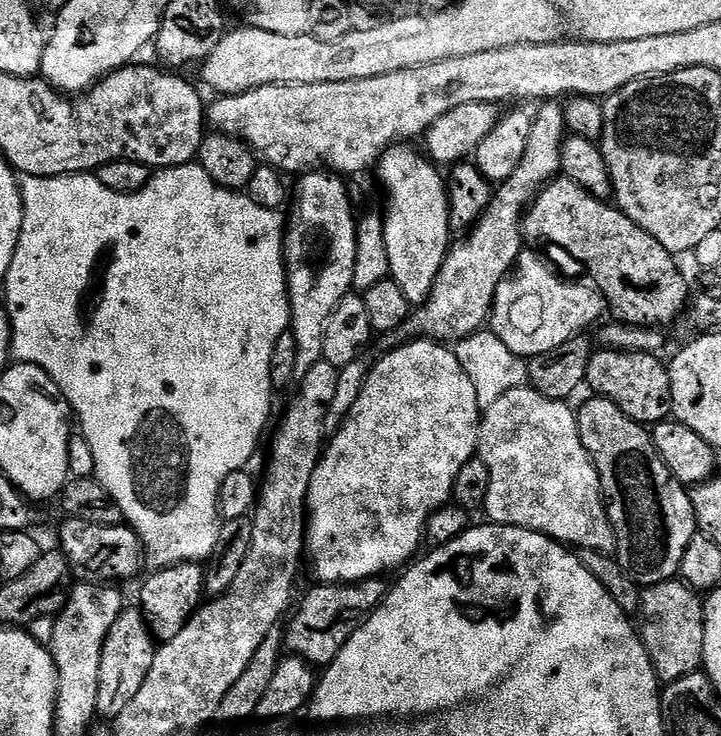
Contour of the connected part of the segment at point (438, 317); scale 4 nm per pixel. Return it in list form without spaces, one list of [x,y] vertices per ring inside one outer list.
[[[544,102],[537,107],[540,109],[535,109],[530,142],[526,142],[526,154],[522,154],[518,170],[514,170],[510,178],[499,181],[492,201],[465,235],[469,236],[449,247],[448,257],[442,262],[442,270],[428,299],[404,321],[402,332],[408,335],[405,337],[457,342],[479,332],[489,323],[494,294],[505,276],[513,271],[526,244],[522,235],[524,213],[544,185],[557,179],[561,171],[560,145],[566,139],[566,112],[558,105],[556,102]]]

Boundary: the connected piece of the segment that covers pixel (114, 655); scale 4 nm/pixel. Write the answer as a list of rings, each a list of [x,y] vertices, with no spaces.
[[[128,606],[123,612],[118,614],[114,626],[110,626],[110,634],[104,643],[102,650],[102,666],[100,667],[100,677],[98,678],[98,702],[96,703],[97,717],[115,718],[130,706],[130,701],[138,690],[142,690],[142,682],[146,682],[146,674],[150,674],[150,666],[156,657],[157,641],[154,639],[152,631],[148,629],[148,623],[144,621],[144,613],[139,607]]]

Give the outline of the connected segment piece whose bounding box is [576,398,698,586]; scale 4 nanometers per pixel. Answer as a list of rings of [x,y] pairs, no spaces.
[[[603,398],[591,399],[586,401],[581,408],[578,408],[576,421],[578,422],[578,430],[582,438],[582,446],[586,446],[586,450],[590,454],[590,458],[600,475],[600,490],[604,493],[604,502],[608,509],[608,517],[616,535],[615,559],[619,560],[620,565],[624,567],[624,573],[641,586],[677,579],[680,567],[682,566],[682,554],[686,554],[686,546],[690,546],[690,542],[698,535],[696,515],[694,514],[694,506],[692,505],[692,497],[689,489],[672,477],[672,471],[669,468],[658,466],[660,464],[660,455],[656,452],[655,446],[652,445],[651,431],[645,425],[640,424],[637,420],[631,420],[626,414],[622,414],[622,410],[618,410],[618,406],[614,406],[614,402]]]

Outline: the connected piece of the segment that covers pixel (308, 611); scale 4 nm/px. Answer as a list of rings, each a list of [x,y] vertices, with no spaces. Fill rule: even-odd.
[[[380,578],[362,580],[359,584],[320,584],[312,588],[295,605],[291,613],[292,621],[288,624],[288,633],[282,636],[287,651],[300,656],[313,666],[327,666],[332,663],[348,644],[348,640],[367,622],[368,617],[384,603],[386,595],[385,581]],[[320,664],[320,665],[319,665]]]

